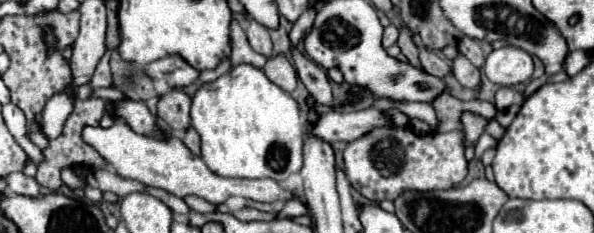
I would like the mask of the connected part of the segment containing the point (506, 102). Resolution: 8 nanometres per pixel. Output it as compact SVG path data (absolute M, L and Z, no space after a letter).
M500 88L496 92L496 108L498 110L504 110L504 108L508 108L512 104L520 106L522 102L524 102L524 96L522 96L520 88Z

